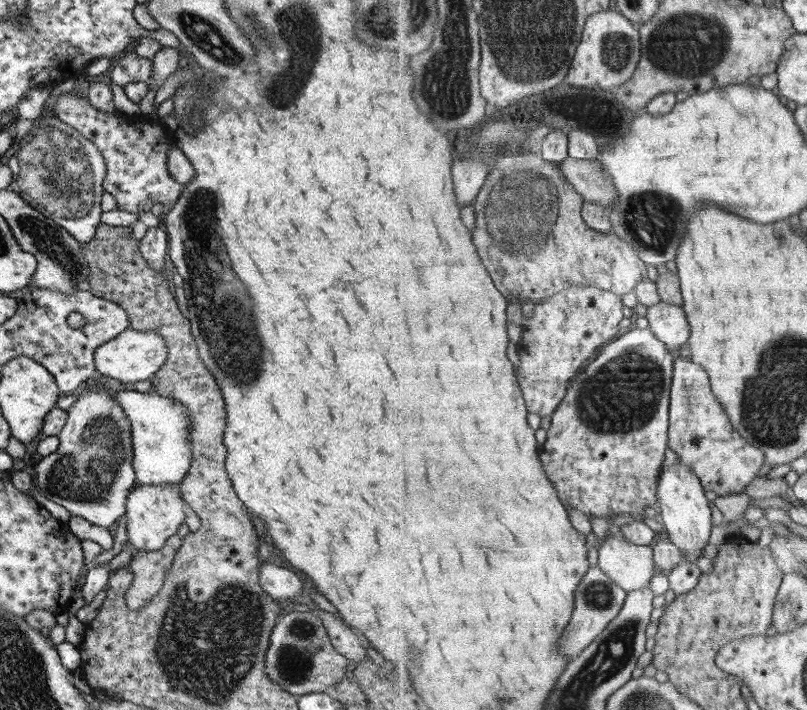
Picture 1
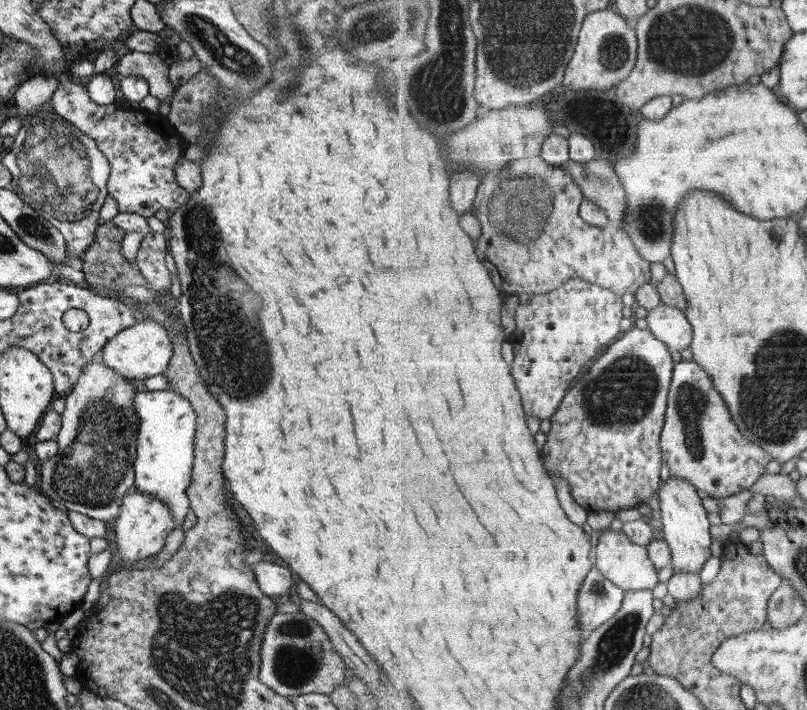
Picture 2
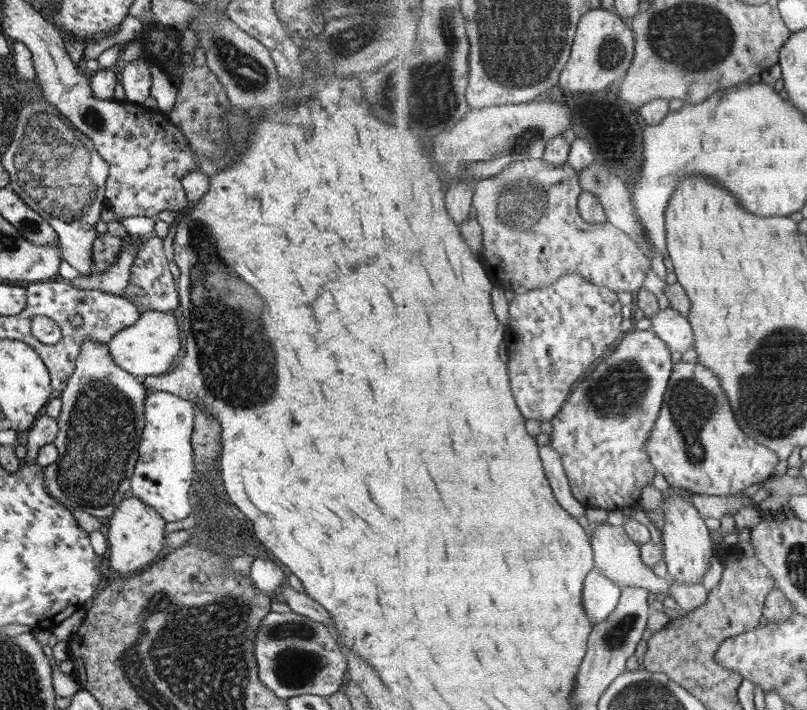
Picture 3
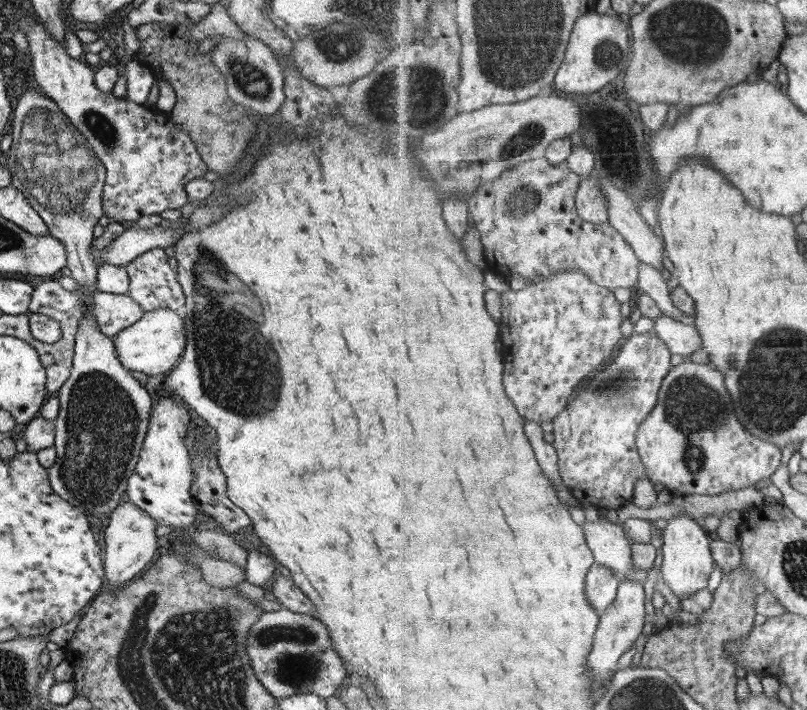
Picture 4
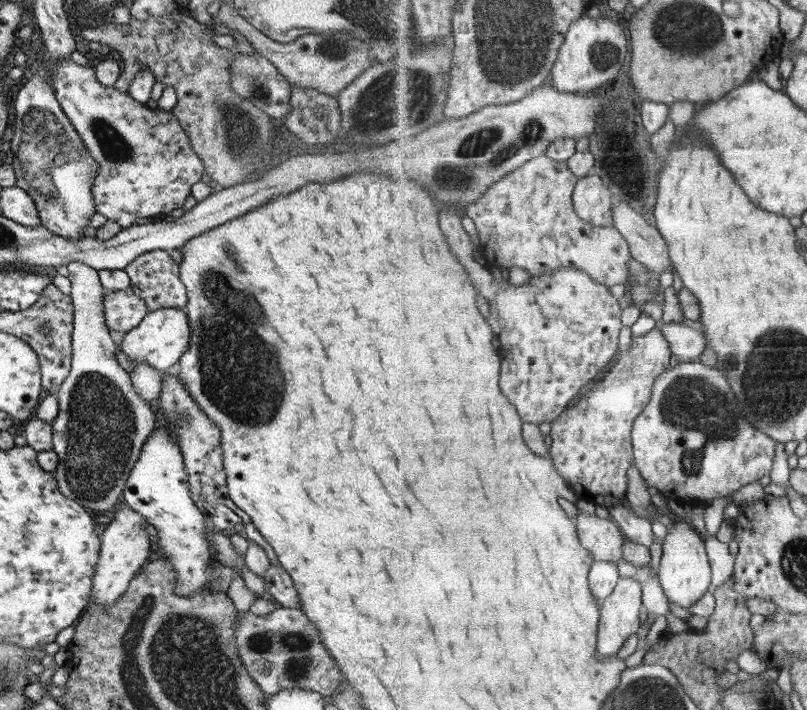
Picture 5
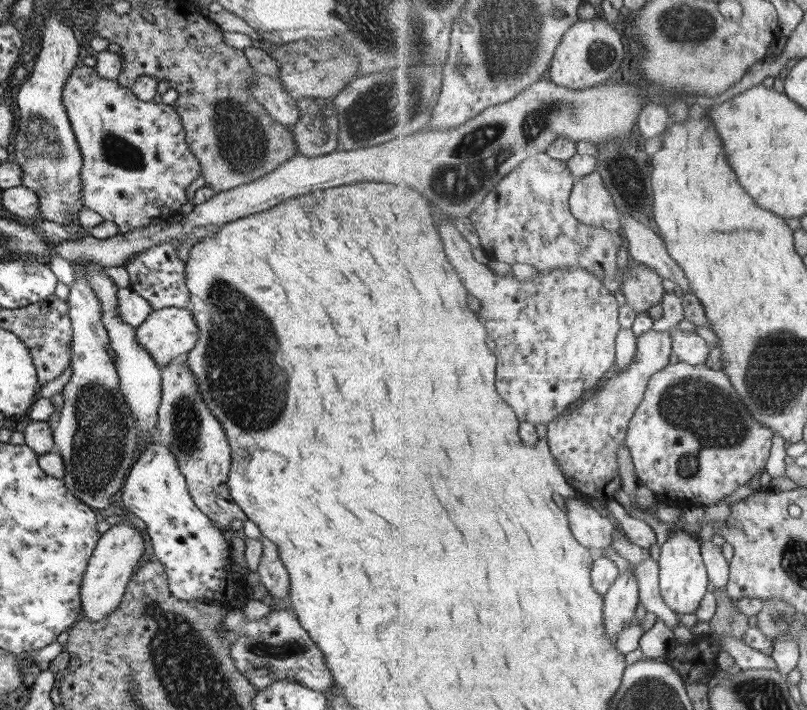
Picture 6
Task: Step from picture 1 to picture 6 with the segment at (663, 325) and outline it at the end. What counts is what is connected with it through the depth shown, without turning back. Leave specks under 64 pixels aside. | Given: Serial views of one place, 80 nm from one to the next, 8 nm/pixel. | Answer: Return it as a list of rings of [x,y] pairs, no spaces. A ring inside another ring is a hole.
[[[679,328],[670,330],[673,350],[679,362],[691,363],[694,365],[705,364],[709,356],[707,342],[697,332],[683,332]]]

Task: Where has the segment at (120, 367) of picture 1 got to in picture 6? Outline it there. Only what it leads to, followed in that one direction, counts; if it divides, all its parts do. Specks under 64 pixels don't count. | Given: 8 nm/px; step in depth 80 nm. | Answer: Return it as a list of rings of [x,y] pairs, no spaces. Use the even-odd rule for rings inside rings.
[[[167,307],[151,311],[143,323],[135,328],[134,337],[139,346],[148,352],[148,355],[159,367],[169,364],[179,355],[184,355],[193,348],[196,341],[197,327],[187,308]]]

